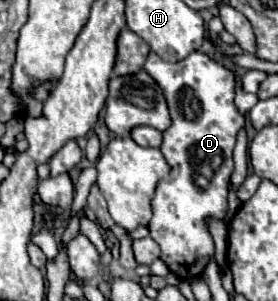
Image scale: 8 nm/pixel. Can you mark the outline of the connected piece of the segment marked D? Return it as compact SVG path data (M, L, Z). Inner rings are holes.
M154 51L148 53L144 69L150 77L162 87L164 97L168 101L172 125L164 131L164 141L160 145L162 155L170 165L170 173L158 183L156 193L152 197L152 219L148 223L150 237L160 245L160 259L168 265L168 269L180 279L200 277L208 259L214 253L214 241L208 233L206 217L224 217L228 209L228 181L234 171L232 149L236 143L236 133L244 125L244 117L234 107L234 93L236 93L236 77L234 71L226 69L224 65L212 61L208 55L194 51L186 59L178 63L162 61Z

